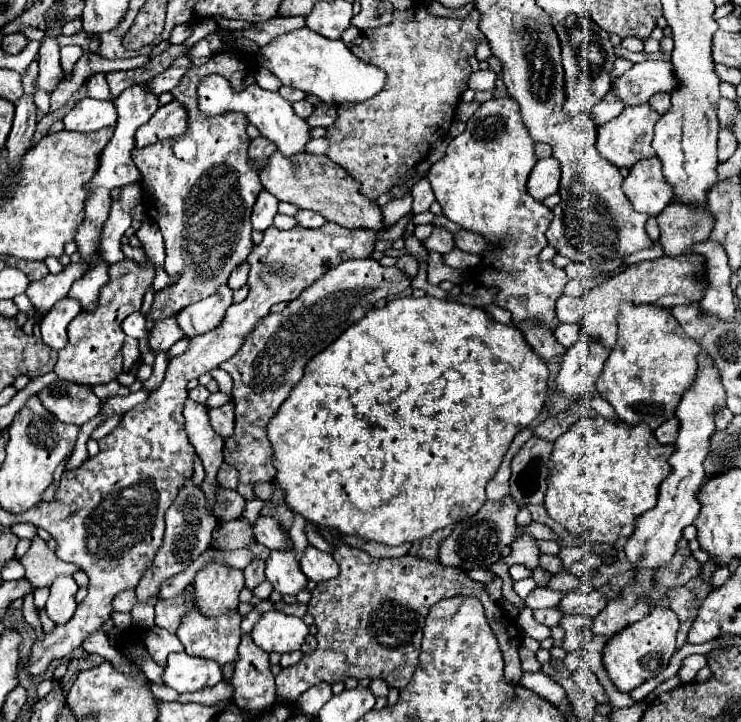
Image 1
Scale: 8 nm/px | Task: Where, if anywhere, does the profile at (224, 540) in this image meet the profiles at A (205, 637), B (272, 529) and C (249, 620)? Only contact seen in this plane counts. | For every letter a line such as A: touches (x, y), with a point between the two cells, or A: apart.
A: apart
B: touches (252, 532)
C: apart

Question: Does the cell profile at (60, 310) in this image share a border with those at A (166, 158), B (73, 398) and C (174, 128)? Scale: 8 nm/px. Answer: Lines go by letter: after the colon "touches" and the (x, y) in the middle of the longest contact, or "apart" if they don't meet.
A: apart
B: apart
C: apart

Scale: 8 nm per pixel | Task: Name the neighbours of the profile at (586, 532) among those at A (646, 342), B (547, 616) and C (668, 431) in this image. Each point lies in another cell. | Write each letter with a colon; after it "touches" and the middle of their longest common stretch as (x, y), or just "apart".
A: touches (636, 424)
B: apart
C: touches (660, 443)

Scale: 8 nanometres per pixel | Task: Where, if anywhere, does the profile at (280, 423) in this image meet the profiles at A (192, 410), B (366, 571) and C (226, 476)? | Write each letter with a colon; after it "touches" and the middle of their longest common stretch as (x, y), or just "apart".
A: apart
B: touches (331, 528)
C: apart

